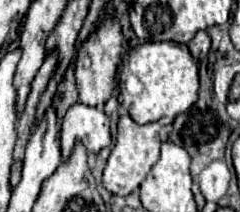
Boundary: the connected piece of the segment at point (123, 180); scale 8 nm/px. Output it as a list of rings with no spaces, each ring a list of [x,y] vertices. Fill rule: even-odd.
[[[129,115],[121,117],[117,143],[111,149],[111,155],[103,169],[103,187],[113,195],[129,195],[131,191],[135,191],[145,179],[145,175],[149,173],[149,169],[157,163],[159,147],[161,147],[161,125],[159,123],[137,125]]]

